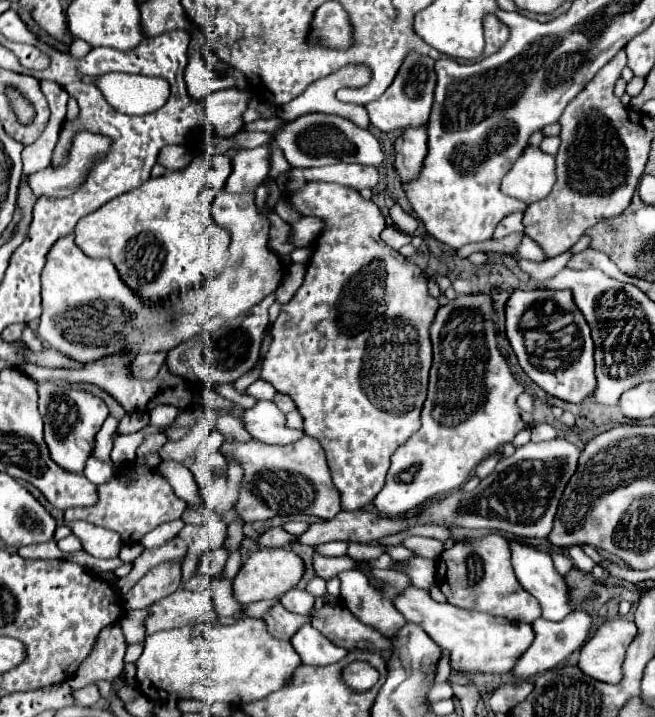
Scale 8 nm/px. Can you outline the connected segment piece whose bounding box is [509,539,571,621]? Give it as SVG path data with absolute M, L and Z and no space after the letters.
M509 541L509 549L511 549L511 563L515 569L515 575L519 579L519 583L523 585L525 591L529 591L533 597L537 597L537 601L543 607L543 619L549 621L561 621L571 613L569 607L569 595L567 595L567 585L563 581L563 577L555 571L551 555L545 551L539 551L531 545L519 543L519 541Z

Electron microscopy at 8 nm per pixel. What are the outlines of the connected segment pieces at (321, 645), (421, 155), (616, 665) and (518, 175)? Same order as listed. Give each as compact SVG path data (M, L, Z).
M305 623L293 637L291 645L301 655L305 665L331 665L347 655L347 649L331 645L323 633L319 633L311 623Z
M427 125L407 127L395 141L395 151L395 167L401 175L401 181L415 179L427 155Z
M629 619L605 621L597 633L581 647L579 669L603 683L617 685L623 679L621 663L627 645L635 637L635 623Z
M527 145L523 155L503 177L501 189L509 197L533 203L547 197L555 181L555 157L543 153L539 147Z

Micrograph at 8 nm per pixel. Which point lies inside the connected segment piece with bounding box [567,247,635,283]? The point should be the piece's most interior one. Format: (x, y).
(589, 258)

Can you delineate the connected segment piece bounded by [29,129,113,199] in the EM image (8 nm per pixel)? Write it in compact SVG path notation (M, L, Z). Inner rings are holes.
M77 131L73 141L71 141L71 149L67 153L67 161L63 167L47 167L47 169L41 169L37 173L31 173L29 175L29 185L33 189L33 195L35 197L69 197L75 193L75 189L79 189L79 185L87 179L89 171L91 171L91 165L95 165L101 157L105 157L111 149L111 139L105 137L105 135L99 135L99 133L91 133L91 131Z

